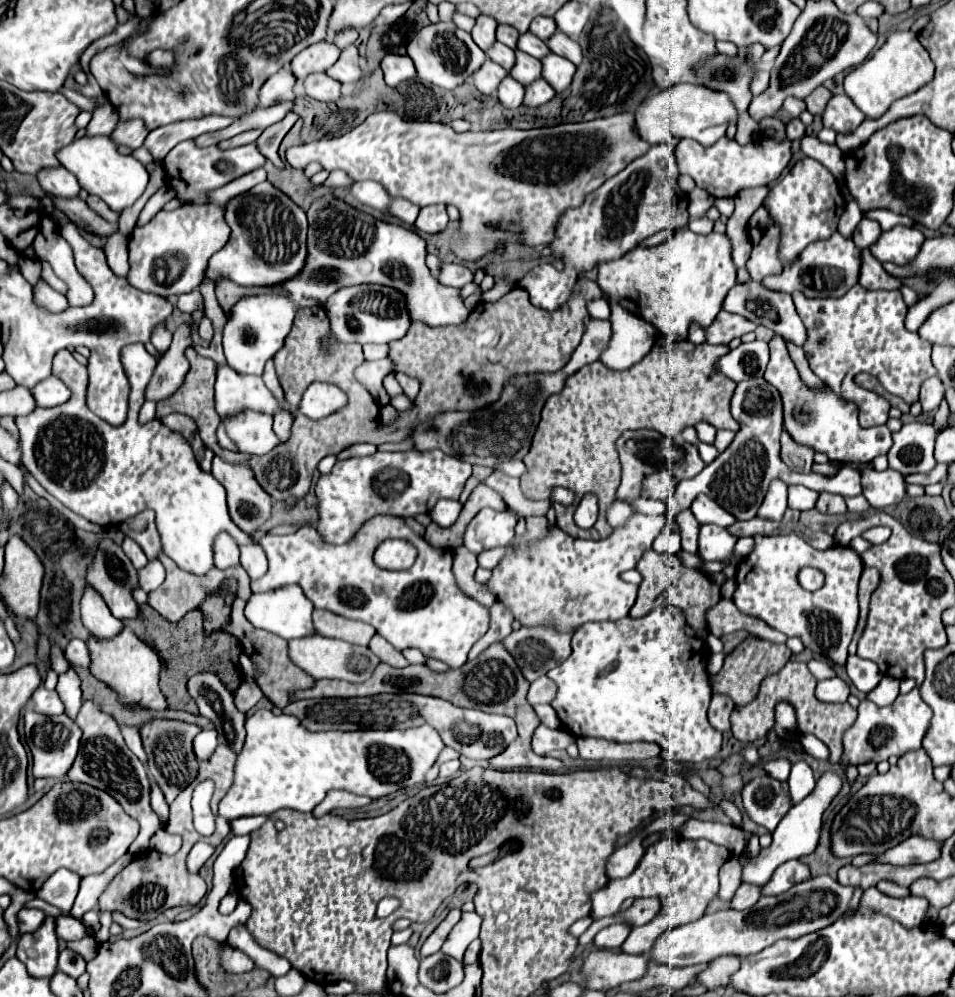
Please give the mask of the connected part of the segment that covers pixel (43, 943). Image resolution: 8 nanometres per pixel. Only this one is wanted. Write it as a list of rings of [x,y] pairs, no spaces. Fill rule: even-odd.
[[[47,917],[39,931],[31,935],[21,935],[17,943],[17,957],[25,963],[27,971],[33,977],[51,977],[57,971],[57,935],[55,935],[55,919]]]

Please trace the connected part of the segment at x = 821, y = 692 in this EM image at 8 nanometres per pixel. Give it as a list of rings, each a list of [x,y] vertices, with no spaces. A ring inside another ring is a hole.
[[[835,677],[835,683],[817,683],[815,695],[825,703],[843,703],[849,697],[849,685],[843,679]]]

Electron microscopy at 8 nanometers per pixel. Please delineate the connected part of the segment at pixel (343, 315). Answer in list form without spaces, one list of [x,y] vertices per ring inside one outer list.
[[[353,285],[339,289],[327,299],[325,311],[329,315],[333,335],[343,343],[389,343],[393,339],[401,339],[411,325],[403,293],[383,285]]]

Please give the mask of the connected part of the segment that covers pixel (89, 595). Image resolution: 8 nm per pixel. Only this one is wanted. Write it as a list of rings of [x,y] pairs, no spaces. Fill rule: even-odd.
[[[89,585],[87,591],[83,591],[83,599],[81,599],[81,619],[91,635],[103,639],[113,637],[123,629],[123,623],[119,623],[119,619],[111,615],[103,597]]]

